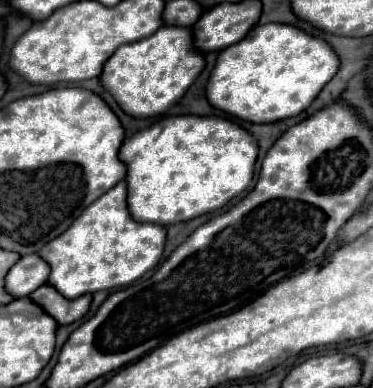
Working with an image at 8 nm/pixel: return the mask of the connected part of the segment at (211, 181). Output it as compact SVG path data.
M178 115L162 117L154 125L138 131L126 139L118 153L120 161L126 163L128 183L128 209L138 223L158 223L162 227L190 221L194 217L222 209L230 199L244 193L254 177L254 163L258 157L256 139L224 117L196 117Z

